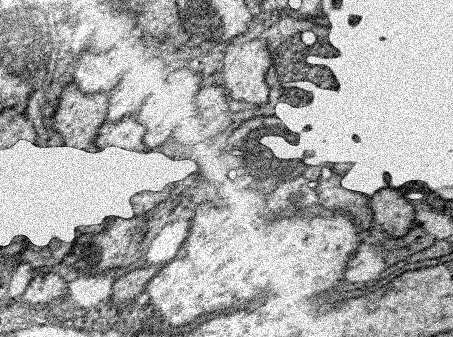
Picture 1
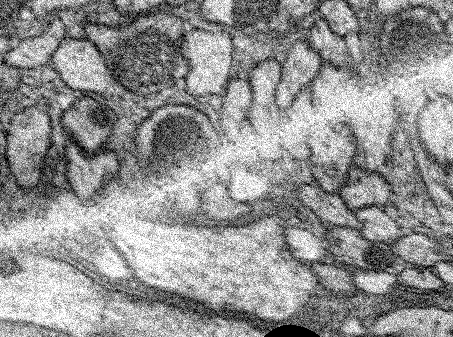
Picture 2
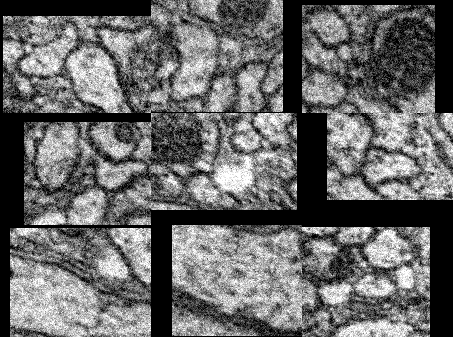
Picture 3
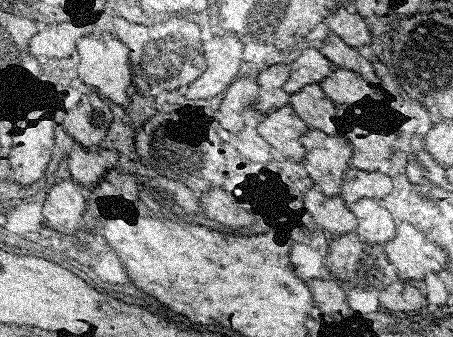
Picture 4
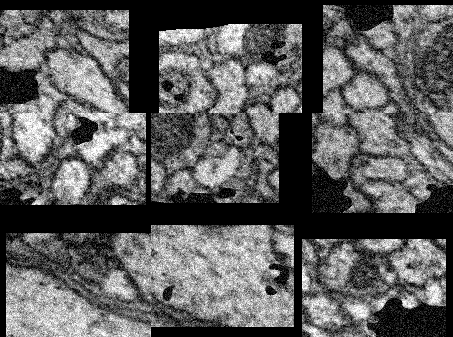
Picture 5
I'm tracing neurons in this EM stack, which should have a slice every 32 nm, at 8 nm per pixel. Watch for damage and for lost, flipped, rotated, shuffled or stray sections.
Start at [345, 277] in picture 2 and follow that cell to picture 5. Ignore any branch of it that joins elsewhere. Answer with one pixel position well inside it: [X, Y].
[325, 315]

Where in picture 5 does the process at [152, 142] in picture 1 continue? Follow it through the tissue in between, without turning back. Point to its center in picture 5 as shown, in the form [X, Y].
[264, 118]

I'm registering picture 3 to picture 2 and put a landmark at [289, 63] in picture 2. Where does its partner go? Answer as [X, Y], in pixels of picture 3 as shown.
[274, 64]

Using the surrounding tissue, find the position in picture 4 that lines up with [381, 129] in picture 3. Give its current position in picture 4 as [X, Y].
[359, 149]

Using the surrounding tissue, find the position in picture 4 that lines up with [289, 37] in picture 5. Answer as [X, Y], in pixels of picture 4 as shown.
[289, 24]

